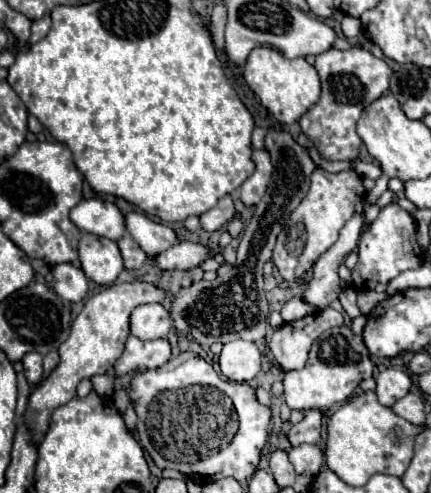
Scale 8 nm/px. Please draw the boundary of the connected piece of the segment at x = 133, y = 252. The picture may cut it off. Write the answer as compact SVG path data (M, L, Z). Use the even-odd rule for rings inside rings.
M124 234L124 238L118 242L122 258L124 258L124 266L126 270L138 270L144 262L146 262L146 254L144 250L134 242L134 238L130 234Z

